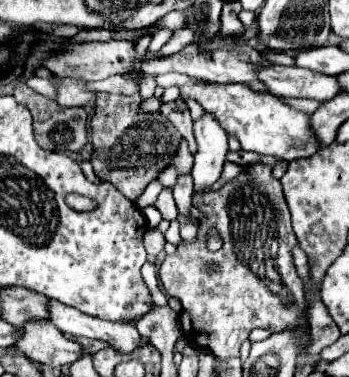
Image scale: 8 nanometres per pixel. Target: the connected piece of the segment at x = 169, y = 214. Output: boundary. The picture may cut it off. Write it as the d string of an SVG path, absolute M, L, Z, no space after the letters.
M163 189L163 191L159 193L155 207L159 209L162 218L169 222L176 220L178 217L178 210L177 207L175 207L175 201L173 201L173 193L171 193L169 189Z

